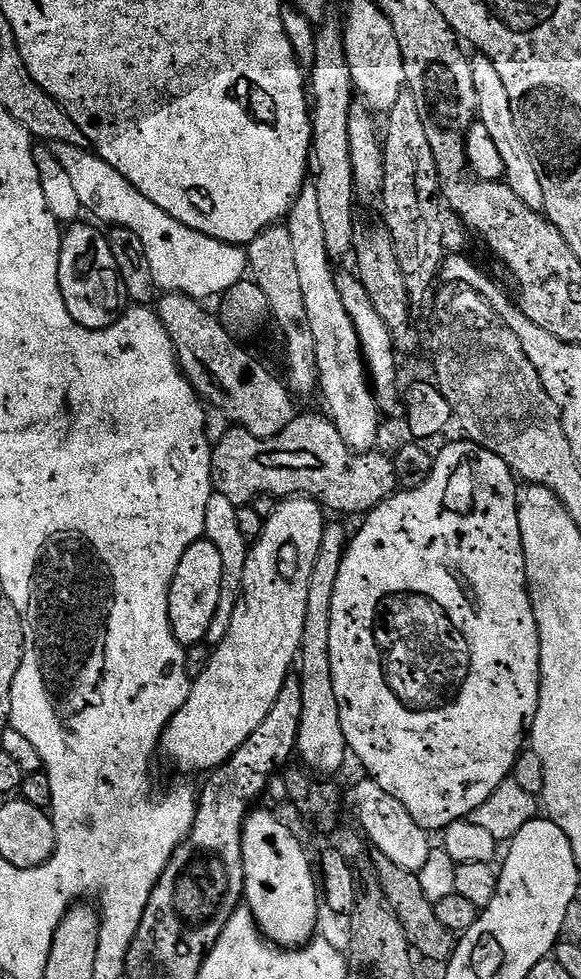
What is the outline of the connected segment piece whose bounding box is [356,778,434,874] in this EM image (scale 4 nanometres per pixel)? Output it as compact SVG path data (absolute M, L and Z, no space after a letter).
M364 778L356 788L356 812L360 815L359 827L379 855L417 874L426 866L427 856L434 847L433 841L428 841L431 840L429 833L418 826L414 818L410 818L406 806L402 806L398 798L386 794L386 790L382 790L382 786L378 786L371 778Z

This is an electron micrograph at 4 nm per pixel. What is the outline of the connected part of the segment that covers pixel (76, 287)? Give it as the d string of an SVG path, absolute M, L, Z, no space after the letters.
M77 222L60 237L60 257L58 258L58 282L62 290L62 298L66 302L66 310L70 310L70 318L90 330L109 328L122 315L122 285L118 274L118 262L114 262L114 254L110 254L110 242L107 235L95 223Z

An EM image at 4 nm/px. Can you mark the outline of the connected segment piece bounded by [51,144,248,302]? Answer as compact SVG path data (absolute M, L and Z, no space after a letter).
M52 144L51 149L54 158L62 162L62 170L70 174L70 183L76 188L80 207L87 215L89 212L97 216L92 218L101 225L134 230L134 234L138 234L148 255L150 270L154 270L154 282L161 293L177 292L192 300L208 302L211 296L220 298L235 283L245 279L248 254L241 245L218 242L218 238L210 238L198 230L190 230L190 226L182 226L178 218L170 218L162 206L154 206L142 190L130 186L114 166L87 147Z

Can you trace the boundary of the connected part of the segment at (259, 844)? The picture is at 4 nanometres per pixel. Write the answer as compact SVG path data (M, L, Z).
M253 811L244 823L242 834L242 862L244 863L244 900L246 907L256 919L260 933L267 936L273 944L281 948L294 950L303 946L317 935L316 923L320 920L322 900L318 895L318 876L314 864L308 861L308 852L304 844L279 820L268 812Z

